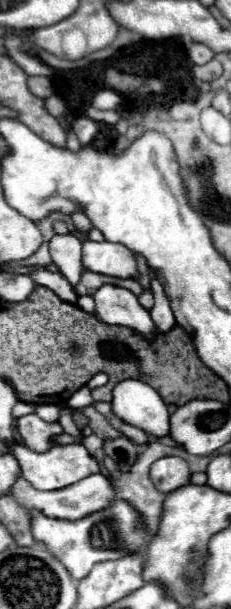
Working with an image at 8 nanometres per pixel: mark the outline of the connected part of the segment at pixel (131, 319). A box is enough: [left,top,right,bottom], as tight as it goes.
[95,284,157,342]

